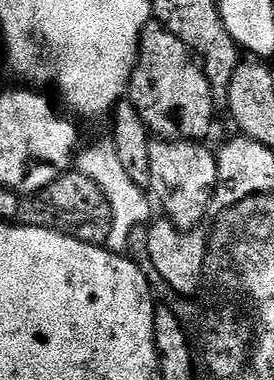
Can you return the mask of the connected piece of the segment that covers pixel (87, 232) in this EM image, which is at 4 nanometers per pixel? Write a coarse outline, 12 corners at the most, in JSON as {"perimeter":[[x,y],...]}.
{"perimeter":[[69,170],[21,198],[19,222],[107,244],[106,193]]}

